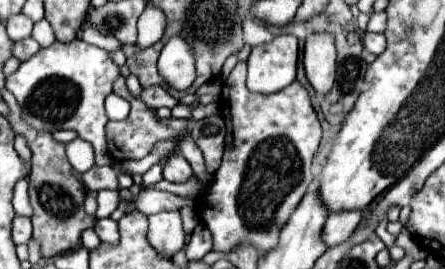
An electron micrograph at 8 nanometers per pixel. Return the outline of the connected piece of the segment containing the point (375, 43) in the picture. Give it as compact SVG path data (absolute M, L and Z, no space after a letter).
M366 33L364 35L364 47L374 53L380 55L386 49L386 37L382 33Z

